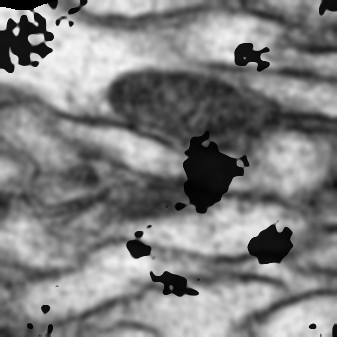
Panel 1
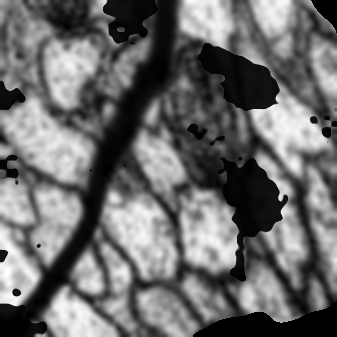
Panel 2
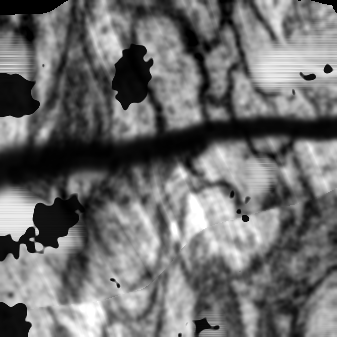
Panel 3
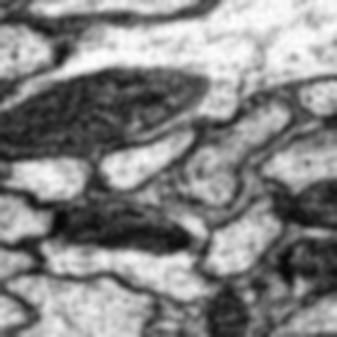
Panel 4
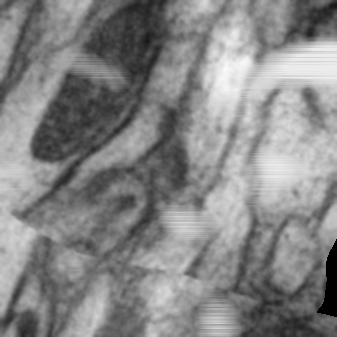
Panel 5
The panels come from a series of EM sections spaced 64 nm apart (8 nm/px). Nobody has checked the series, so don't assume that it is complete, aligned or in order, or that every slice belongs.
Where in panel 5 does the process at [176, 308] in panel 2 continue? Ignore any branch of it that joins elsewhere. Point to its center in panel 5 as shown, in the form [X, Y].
[279, 7]

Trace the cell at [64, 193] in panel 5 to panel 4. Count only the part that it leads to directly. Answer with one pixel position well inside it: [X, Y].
[124, 169]

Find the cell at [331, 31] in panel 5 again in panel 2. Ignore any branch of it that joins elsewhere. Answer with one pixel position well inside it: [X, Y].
[76, 326]

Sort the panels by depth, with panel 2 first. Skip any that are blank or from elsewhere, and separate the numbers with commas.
2, 1, 5, 3, 4

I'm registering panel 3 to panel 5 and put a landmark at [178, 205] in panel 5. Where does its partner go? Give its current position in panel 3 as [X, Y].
[179, 187]

